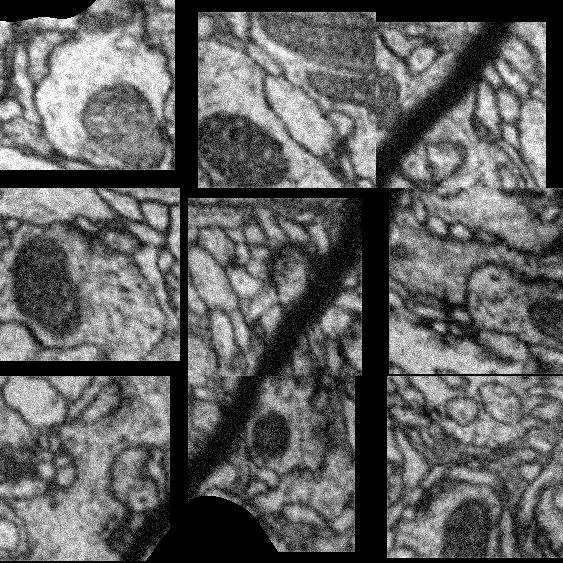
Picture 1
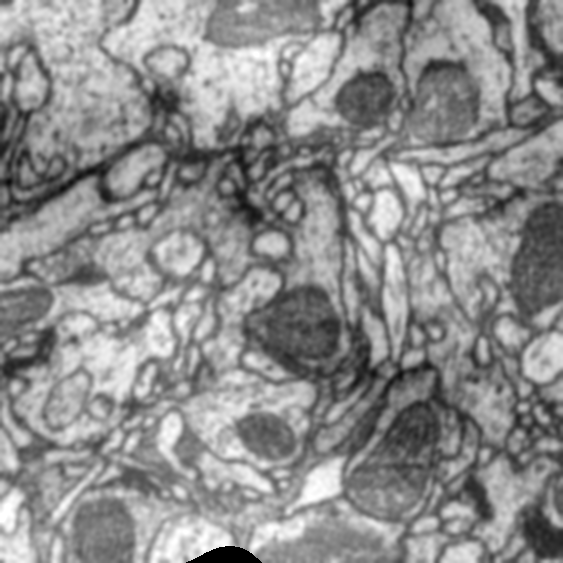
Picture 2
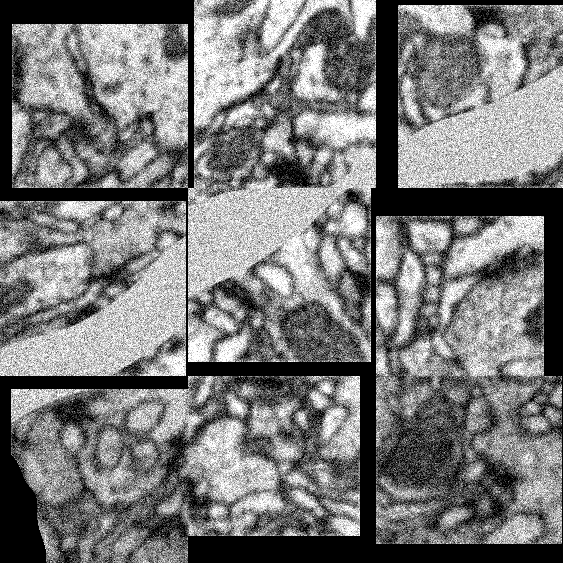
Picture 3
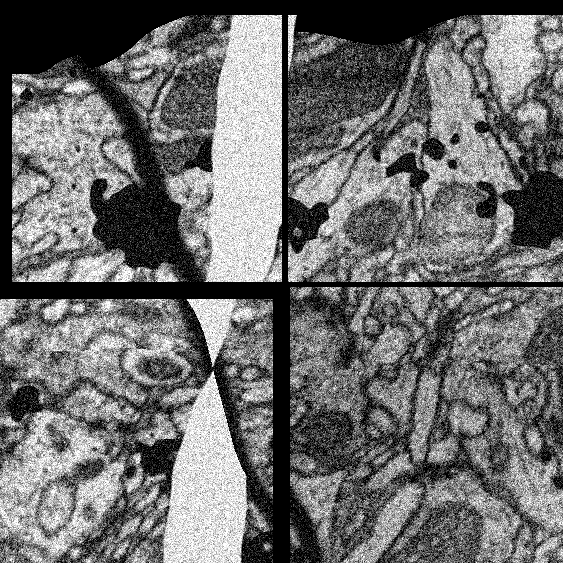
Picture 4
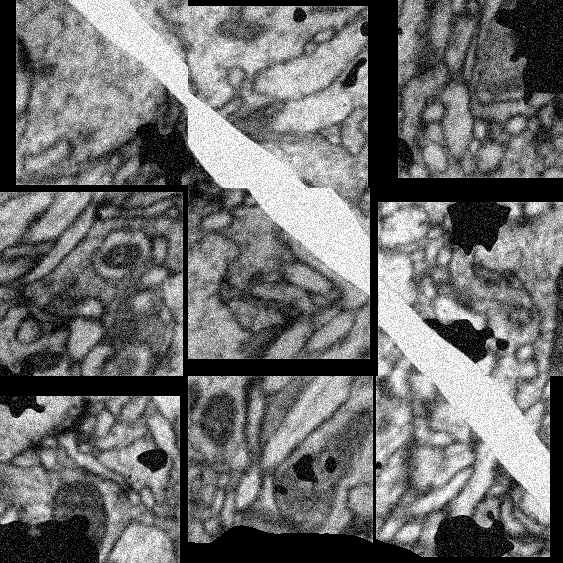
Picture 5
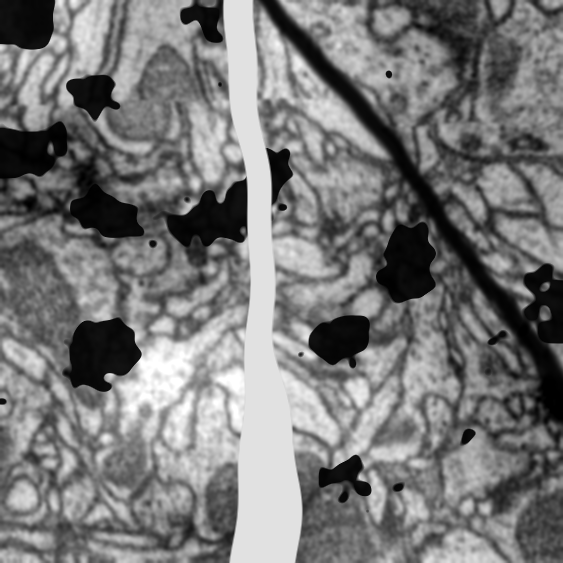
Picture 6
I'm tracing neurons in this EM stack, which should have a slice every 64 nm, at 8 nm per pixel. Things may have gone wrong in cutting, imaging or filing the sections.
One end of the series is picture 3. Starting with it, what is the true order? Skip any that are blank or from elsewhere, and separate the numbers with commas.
3, 1, 2, 4, 5, 6

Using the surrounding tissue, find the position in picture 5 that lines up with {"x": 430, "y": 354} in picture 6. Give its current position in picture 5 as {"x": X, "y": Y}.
{"x": 197, "y": 320}

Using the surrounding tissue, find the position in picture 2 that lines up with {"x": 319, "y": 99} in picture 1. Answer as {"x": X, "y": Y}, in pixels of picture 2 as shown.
{"x": 309, "y": 37}

